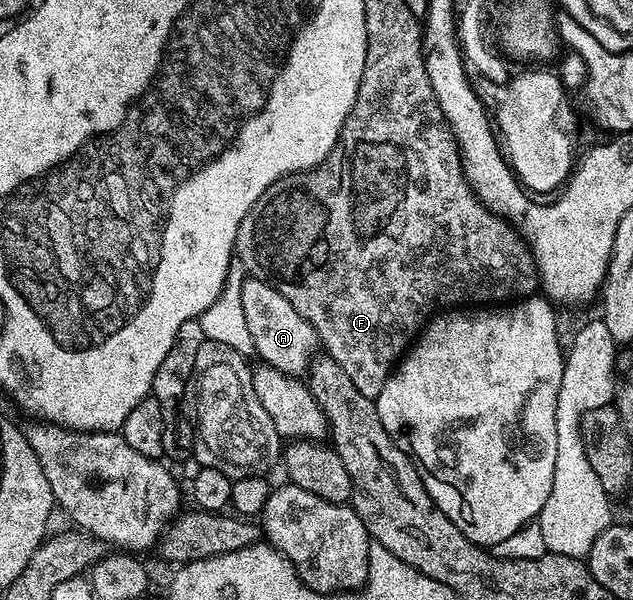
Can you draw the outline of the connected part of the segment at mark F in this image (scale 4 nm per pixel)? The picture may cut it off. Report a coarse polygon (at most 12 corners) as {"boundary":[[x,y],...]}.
{"boundary":[[422,28],[369,45],[235,253],[374,399],[438,307],[539,289]]}

